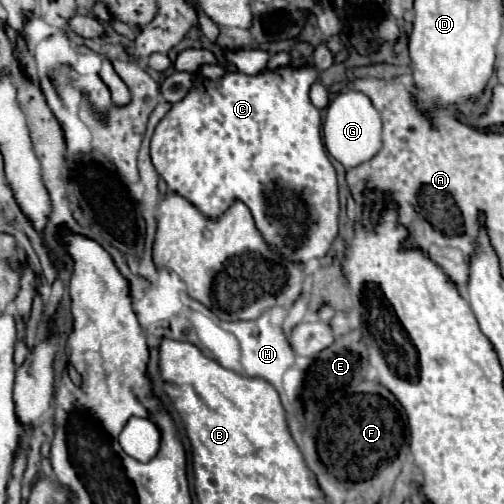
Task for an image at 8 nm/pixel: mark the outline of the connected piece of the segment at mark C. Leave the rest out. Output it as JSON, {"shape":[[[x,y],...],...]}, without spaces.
{"shape":[[[322,43],[314,51],[312,65],[306,65],[306,67],[290,67],[288,65],[288,67],[278,67],[274,71],[262,71],[262,73],[258,73],[254,77],[244,75],[240,71],[228,71],[228,75],[224,75],[218,81],[210,81],[210,79],[198,77],[194,81],[194,87],[188,91],[188,95],[180,103],[174,103],[174,107],[158,123],[158,127],[154,131],[154,137],[152,137],[152,147],[150,147],[152,163],[156,167],[156,171],[162,175],[162,179],[168,183],[168,189],[180,193],[184,199],[188,199],[192,205],[196,205],[206,217],[214,217],[214,219],[220,217],[232,205],[234,199],[242,199],[250,207],[250,211],[254,215],[254,221],[256,221],[256,227],[260,229],[260,233],[266,239],[266,243],[270,247],[274,247],[274,249],[278,249],[280,255],[284,255],[286,259],[304,261],[304,263],[308,263],[310,259],[324,257],[328,253],[328,249],[332,247],[334,237],[338,235],[338,213],[340,213],[338,181],[336,181],[336,171],[334,171],[332,163],[328,161],[326,147],[322,143],[322,135],[320,135],[322,133],[322,117],[320,117],[320,111],[310,103],[308,91],[310,91],[310,85],[314,81],[318,81],[320,73],[326,71],[332,63],[334,63],[334,57],[332,57],[330,49]]]}

